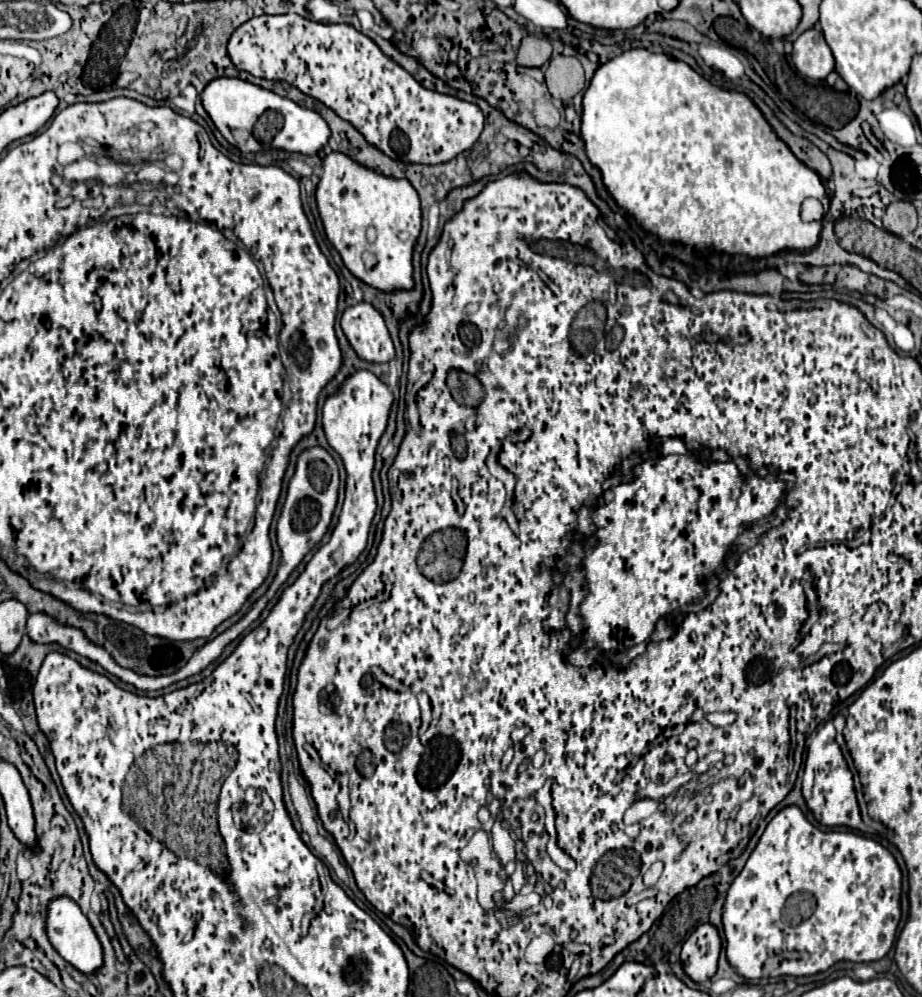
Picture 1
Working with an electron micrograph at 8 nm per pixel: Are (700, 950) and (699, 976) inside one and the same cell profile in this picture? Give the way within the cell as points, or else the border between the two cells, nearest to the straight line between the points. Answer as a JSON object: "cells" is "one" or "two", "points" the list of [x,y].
{"cells":"one","points":[[697,963]]}

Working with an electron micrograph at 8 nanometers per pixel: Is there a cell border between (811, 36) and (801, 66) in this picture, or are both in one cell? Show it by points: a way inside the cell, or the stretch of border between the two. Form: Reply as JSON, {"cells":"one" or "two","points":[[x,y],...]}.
{"cells":"one","points":[[803,50]]}

